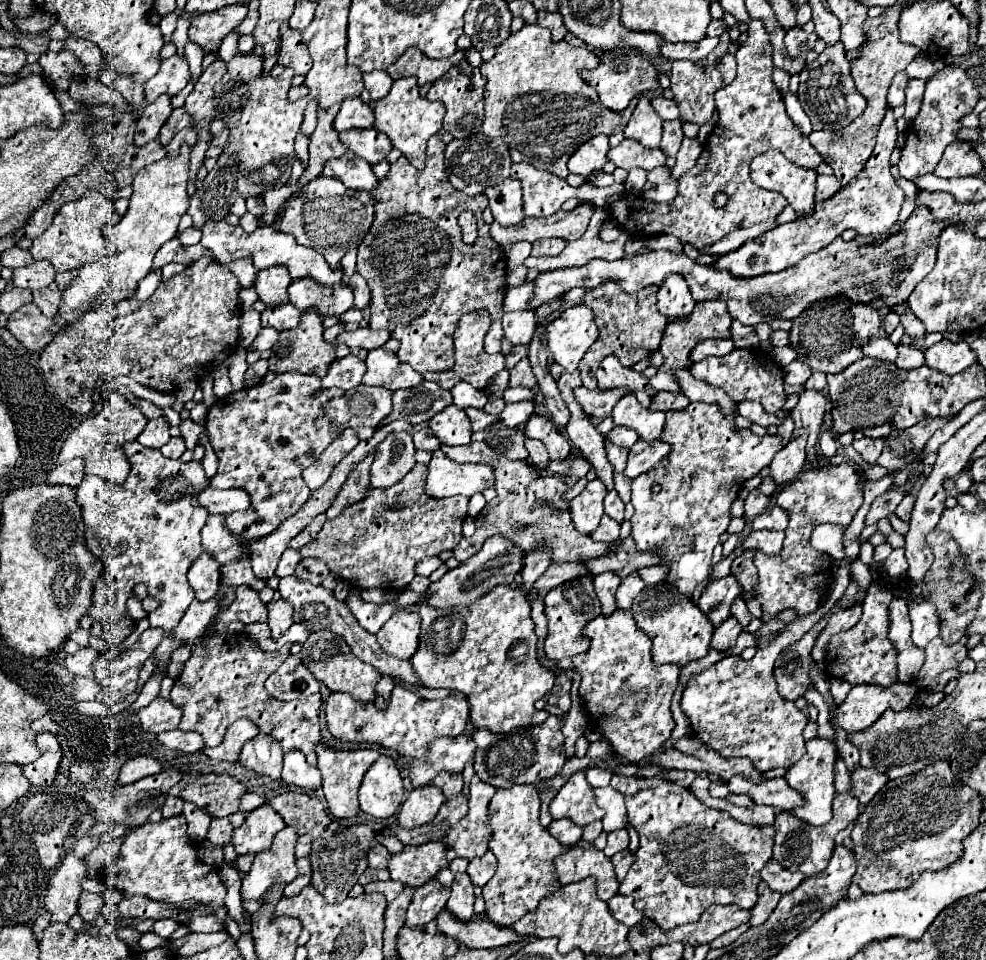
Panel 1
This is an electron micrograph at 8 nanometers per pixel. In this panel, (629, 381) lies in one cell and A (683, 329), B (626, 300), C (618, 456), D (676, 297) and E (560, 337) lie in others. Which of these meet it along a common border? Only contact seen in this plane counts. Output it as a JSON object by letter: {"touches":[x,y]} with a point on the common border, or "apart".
{"A":{"touches":[652,385]},"B":{"touches":[603,359]},"C":"apart","D":"apart","E":"apart"}

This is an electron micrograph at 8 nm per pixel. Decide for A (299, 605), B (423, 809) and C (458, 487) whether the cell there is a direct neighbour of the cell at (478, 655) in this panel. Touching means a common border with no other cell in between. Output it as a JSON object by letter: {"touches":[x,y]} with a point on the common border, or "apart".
{"A":{"touches":[415,673]},"B":"apart","C":"apart"}

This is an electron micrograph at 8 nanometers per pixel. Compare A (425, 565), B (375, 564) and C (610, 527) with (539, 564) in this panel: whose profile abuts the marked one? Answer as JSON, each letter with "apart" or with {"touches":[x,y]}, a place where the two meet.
{"A":"apart","B":"apart","C":"apart"}

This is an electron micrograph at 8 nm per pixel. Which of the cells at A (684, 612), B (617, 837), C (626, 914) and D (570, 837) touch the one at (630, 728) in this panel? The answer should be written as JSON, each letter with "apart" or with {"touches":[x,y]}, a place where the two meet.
{"A":{"touches":[651,643]},"B":"apart","C":"apart","D":"apart"}

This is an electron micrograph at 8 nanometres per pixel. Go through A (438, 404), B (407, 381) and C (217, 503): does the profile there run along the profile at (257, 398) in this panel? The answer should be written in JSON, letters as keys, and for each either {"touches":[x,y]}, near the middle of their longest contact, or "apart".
{"A":{"touches":[392,406]},"B":{"touches":[377,386]},"C":{"touches":[236,487]}}

